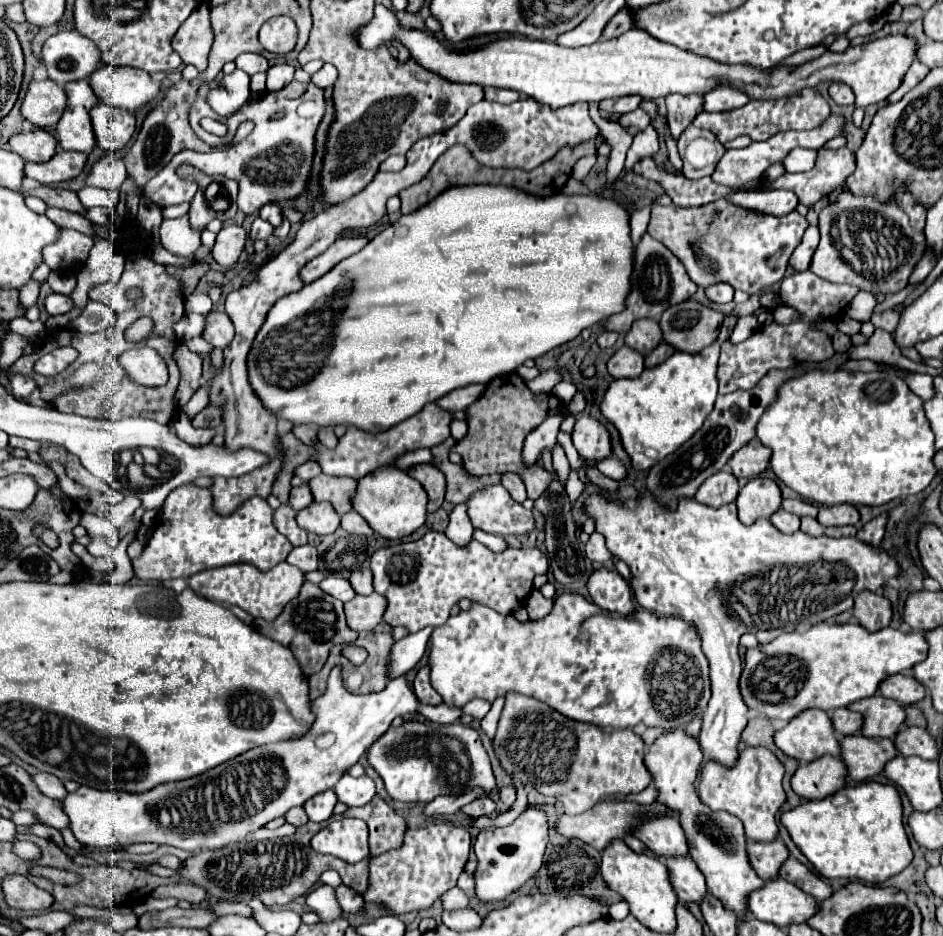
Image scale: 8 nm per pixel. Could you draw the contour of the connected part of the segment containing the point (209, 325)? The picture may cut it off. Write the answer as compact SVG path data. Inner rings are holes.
M210 310L206 314L206 326L202 332L202 338L208 340L212 346L224 348L234 334L234 326L228 318L226 312L218 312L218 310Z

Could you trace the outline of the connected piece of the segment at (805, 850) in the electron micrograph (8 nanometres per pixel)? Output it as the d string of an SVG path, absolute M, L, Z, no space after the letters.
M870 780L842 788L831 797L831 802L830 798L806 800L784 812L780 822L814 870L830 880L854 878L868 884L882 884L912 862L912 850L902 824L900 794L890 784Z

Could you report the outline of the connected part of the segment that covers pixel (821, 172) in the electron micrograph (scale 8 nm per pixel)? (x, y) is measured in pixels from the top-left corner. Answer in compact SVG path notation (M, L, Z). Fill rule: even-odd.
M848 148L820 150L816 166L802 174L784 174L770 188L792 190L806 206L818 202L824 194L830 194L838 186L844 186L846 178L854 170L854 152Z

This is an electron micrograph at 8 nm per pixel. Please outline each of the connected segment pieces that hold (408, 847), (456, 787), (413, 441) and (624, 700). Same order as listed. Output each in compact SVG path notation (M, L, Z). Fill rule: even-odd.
M442 822L418 830L406 830L404 844L400 848L370 858L370 880L364 900L382 904L396 916L430 908L434 900L456 886L456 880L468 860L468 852L470 834L464 826Z
M408 720L400 726L390 726L382 738L368 746L366 760L384 780L388 796L398 802L428 804L438 796L466 794L472 788L488 790L488 794L498 790L478 732L460 722L442 726Z
M428 404L420 414L408 418L406 422L400 422L398 426L380 432L380 434L368 434L356 426L348 426L346 434L340 438L338 446L334 450L324 448L322 444L316 444L316 462L322 466L324 474L332 476L348 476L348 478L364 478L366 474L374 472L380 466L390 466L398 456L402 456L408 450L418 450L418 448L432 448L442 444L450 436L450 422L454 420L452 412L442 410L438 404Z
M580 594L556 596L552 612L536 622L518 622L512 614L504 616L482 604L472 604L470 610L460 610L444 626L434 628L430 644L428 666L432 688L442 696L444 704L456 708L474 698L494 702L508 692L520 692L546 702L572 720L590 722L600 728L616 730L646 724L674 730L678 726L684 728L694 716L702 714L710 700L708 660L692 624L674 616L658 616L644 608L632 614L608 612ZM662 650L664 670L652 670L652 662Z

